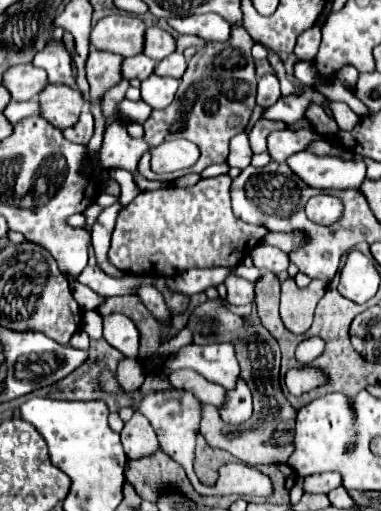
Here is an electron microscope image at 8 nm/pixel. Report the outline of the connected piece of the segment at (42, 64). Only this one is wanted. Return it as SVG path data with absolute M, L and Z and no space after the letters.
M49 39L46 48L36 53L32 64L48 72L50 84L76 86L76 78L72 72L72 54L66 50L62 40Z

